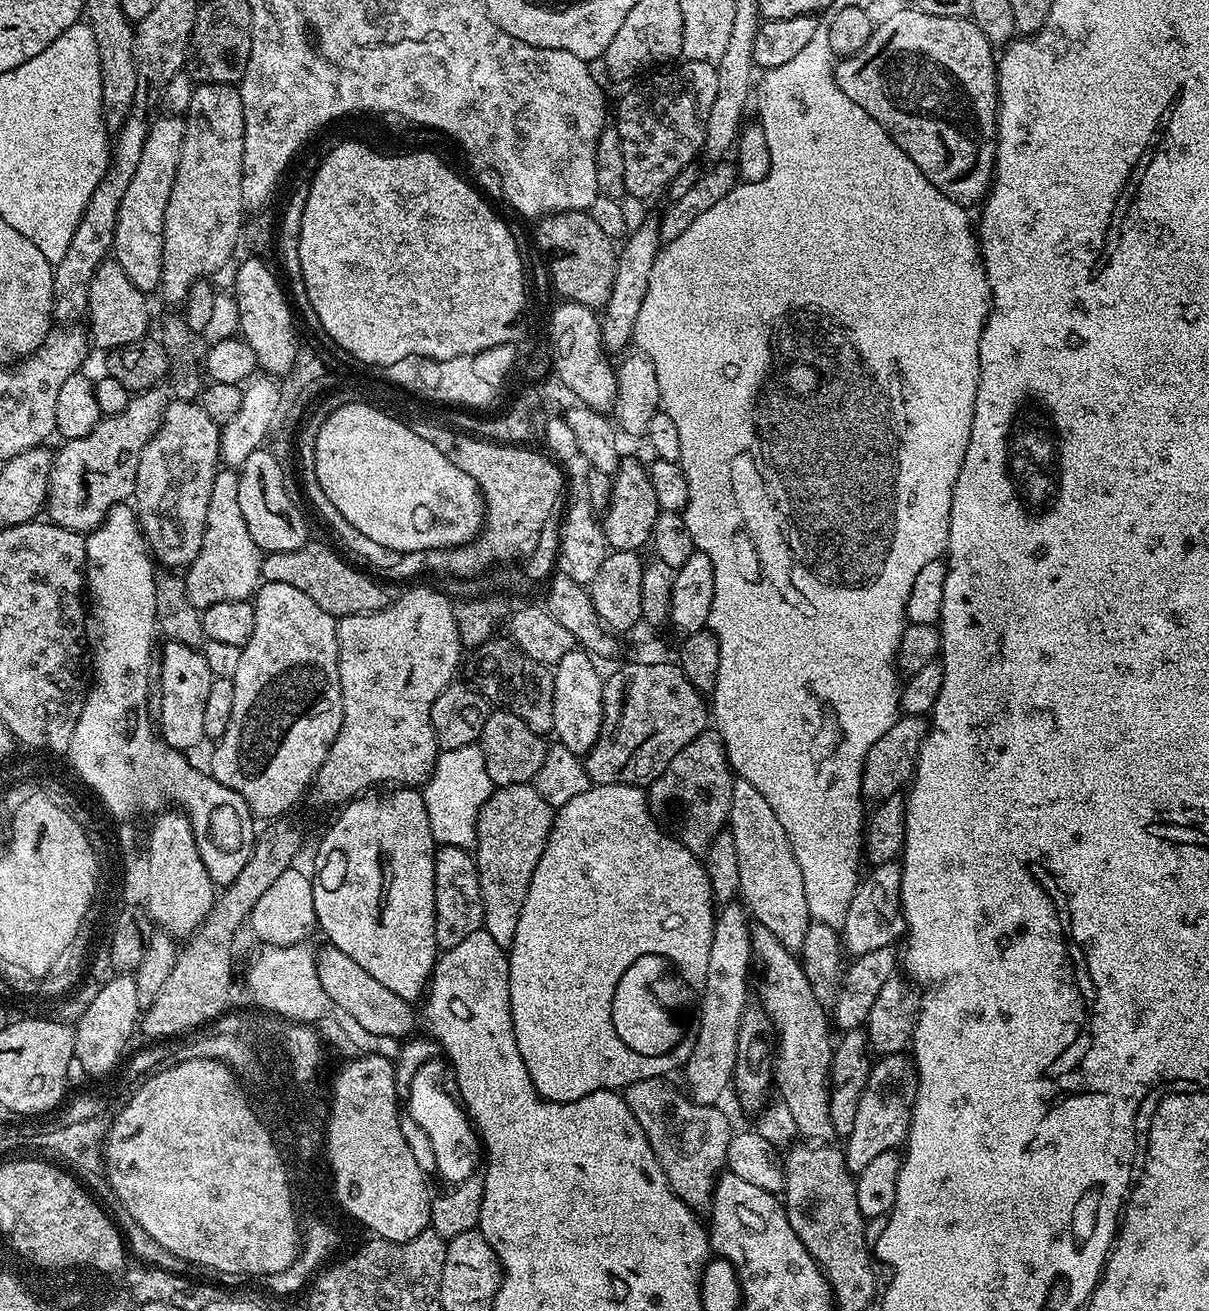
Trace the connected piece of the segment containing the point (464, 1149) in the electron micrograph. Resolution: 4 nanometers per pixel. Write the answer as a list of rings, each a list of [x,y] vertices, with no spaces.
[[[438,1058],[418,1068],[408,1091],[406,1112],[428,1138],[439,1174],[448,1181],[446,1183],[457,1184],[477,1173],[480,1140],[465,1109],[442,1088],[439,1079],[444,1072],[446,1074],[445,1065]]]

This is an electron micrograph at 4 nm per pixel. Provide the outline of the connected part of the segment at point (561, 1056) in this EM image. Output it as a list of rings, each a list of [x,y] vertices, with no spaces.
[[[592,784],[582,794],[578,794],[578,798],[566,802],[566,806],[562,806],[555,813],[546,850],[534,870],[534,878],[530,878],[530,890],[522,906],[522,918],[518,918],[518,934],[514,934],[514,942],[508,952],[510,1006],[514,1022],[514,1038],[518,1042],[518,1054],[522,1054],[522,1062],[526,1062],[526,1070],[536,1086],[536,1093],[546,1100],[565,1104],[586,1094],[605,1090],[623,1090],[634,1082],[642,1082],[646,1078],[655,1076],[664,1078],[672,1072],[668,1060],[640,1060],[640,1055],[628,1052],[625,1043],[621,1043],[621,1039],[615,1034],[614,1024],[611,1022],[613,1002],[610,989],[615,985],[616,977],[621,975],[622,966],[638,950],[671,954],[672,959],[679,961],[682,971],[688,972],[688,977],[692,980],[696,980],[700,972],[706,972],[710,958],[712,927],[716,925],[710,878],[706,874],[701,857],[690,851],[685,844],[680,843],[675,836],[666,832],[664,836],[663,831],[665,832],[665,829],[661,827],[657,817],[653,816],[651,808],[648,807],[645,789],[634,784]]]

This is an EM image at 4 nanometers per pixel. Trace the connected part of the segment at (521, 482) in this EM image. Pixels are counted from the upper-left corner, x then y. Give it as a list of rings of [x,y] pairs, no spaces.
[[[428,420],[415,421],[411,427],[418,438],[426,438],[426,442],[446,454],[454,466],[474,478],[484,498],[487,531],[500,532],[498,536],[501,541],[529,540],[530,549],[538,546],[542,526],[546,526],[546,518],[557,511],[560,491],[566,488],[561,469],[547,455],[539,456],[538,453],[531,452],[528,446],[493,443],[451,427],[448,429],[440,424],[431,424]]]

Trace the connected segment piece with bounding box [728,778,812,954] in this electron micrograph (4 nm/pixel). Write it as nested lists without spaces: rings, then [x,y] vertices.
[[[735,779],[732,785],[728,830],[737,847],[739,895],[751,917],[766,926],[786,949],[799,953],[812,923],[806,903],[801,867],[794,858],[782,824],[766,798],[748,780]]]

